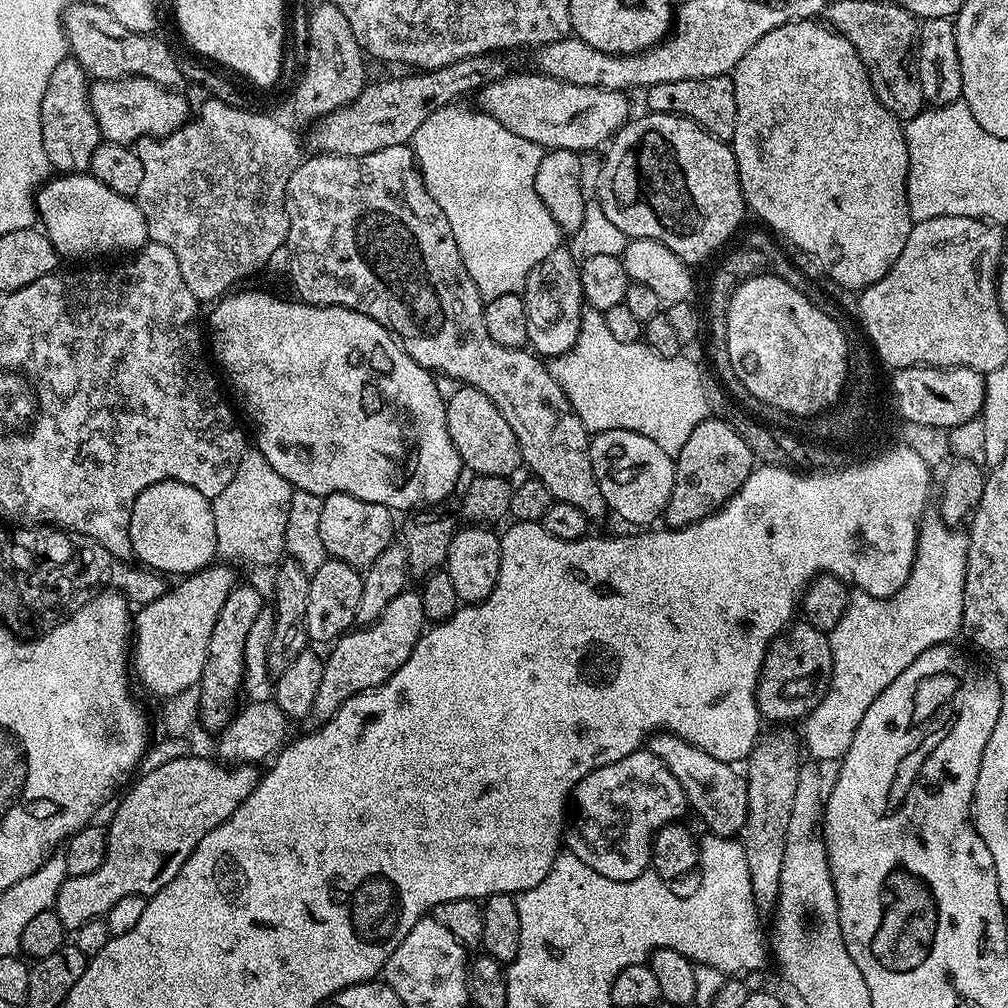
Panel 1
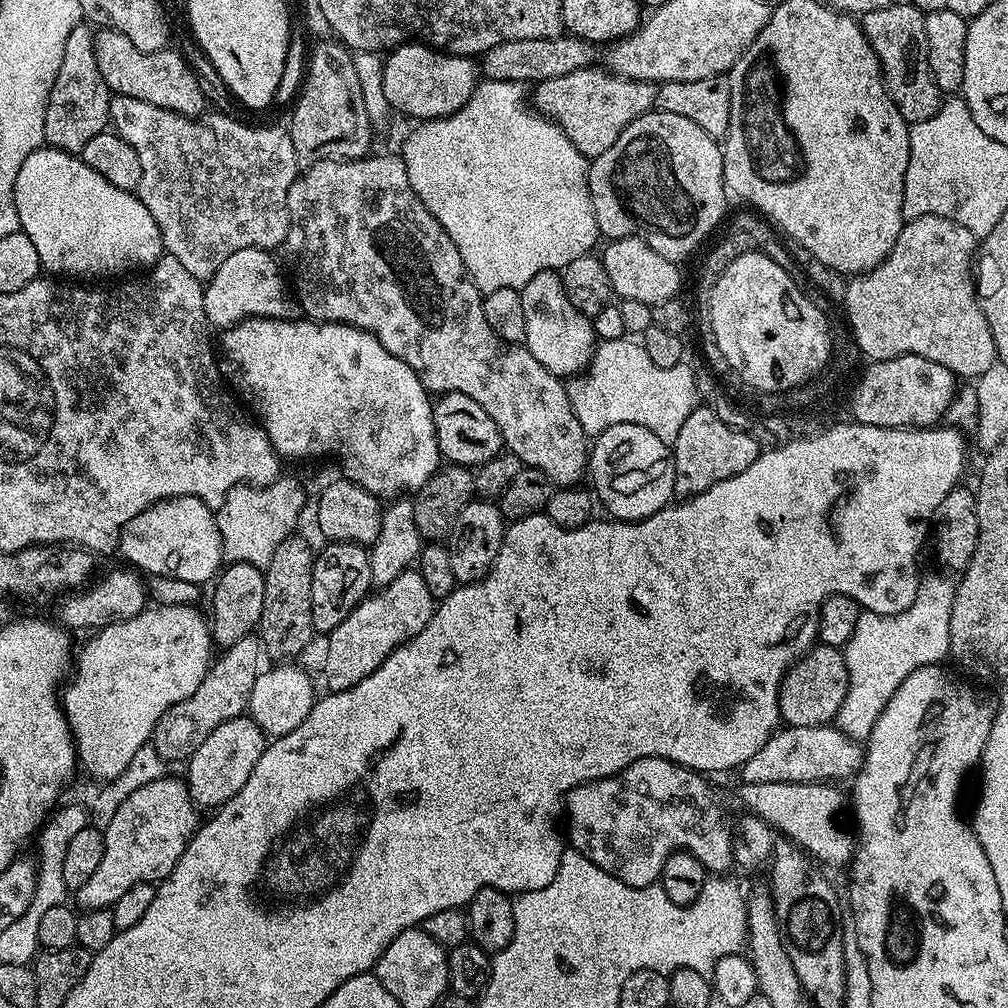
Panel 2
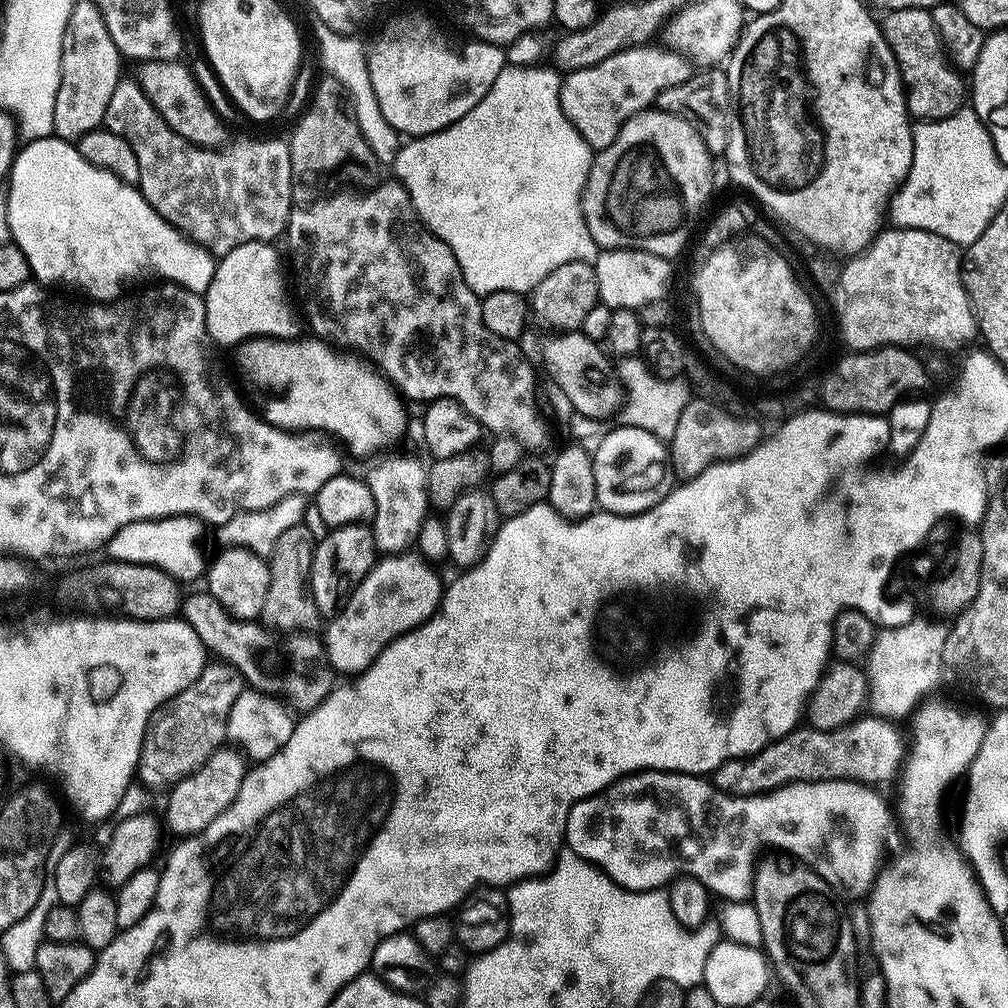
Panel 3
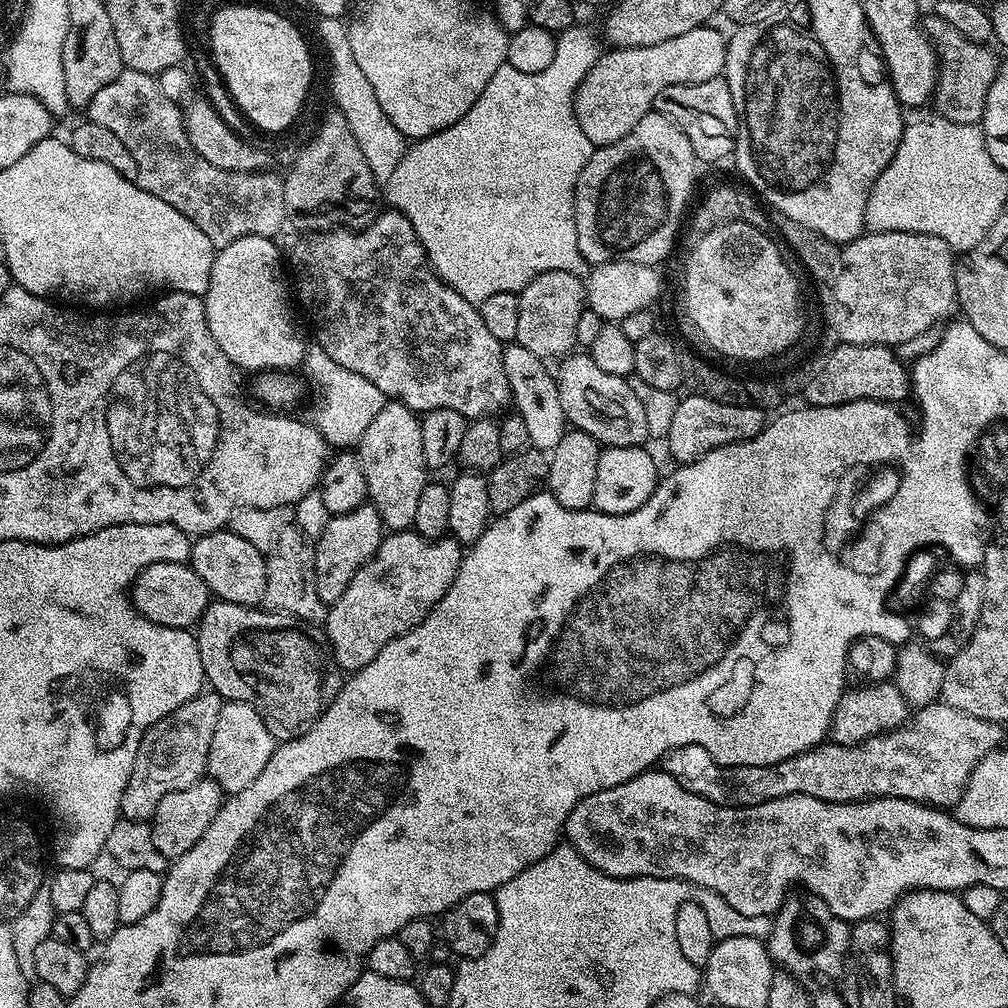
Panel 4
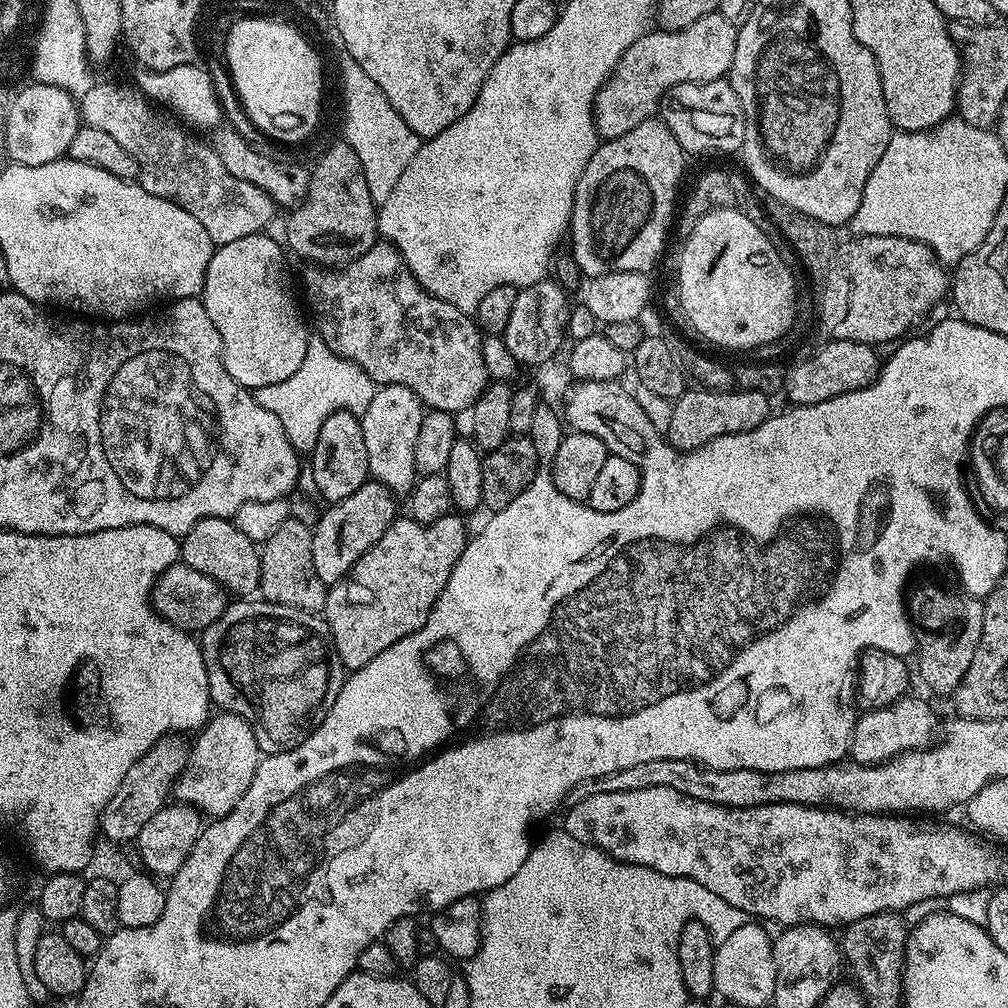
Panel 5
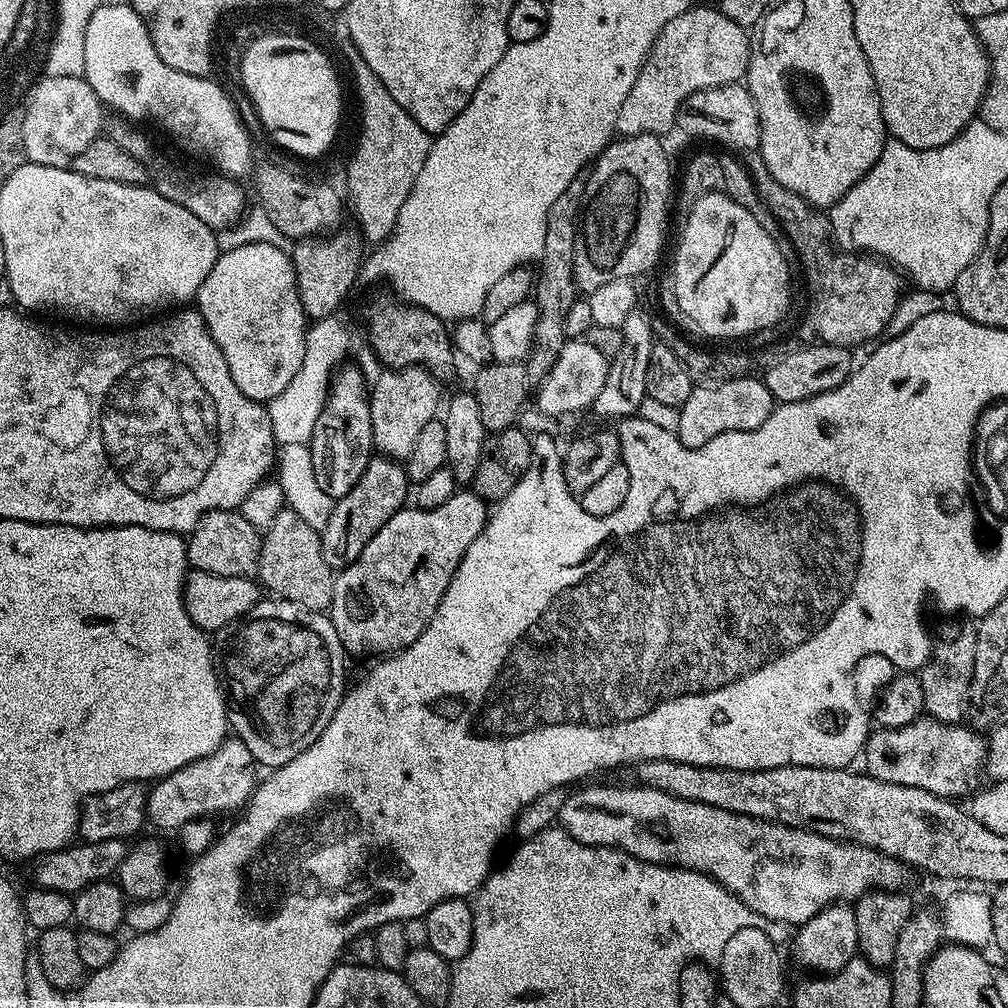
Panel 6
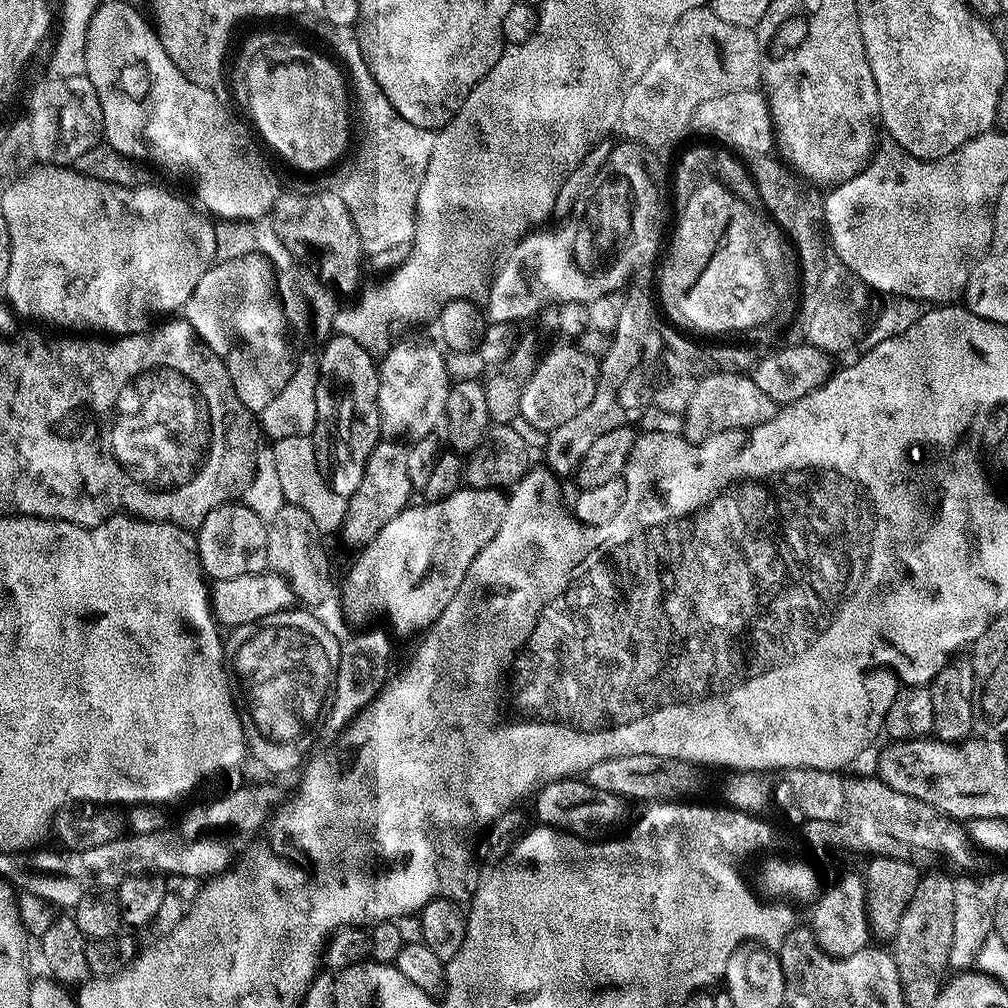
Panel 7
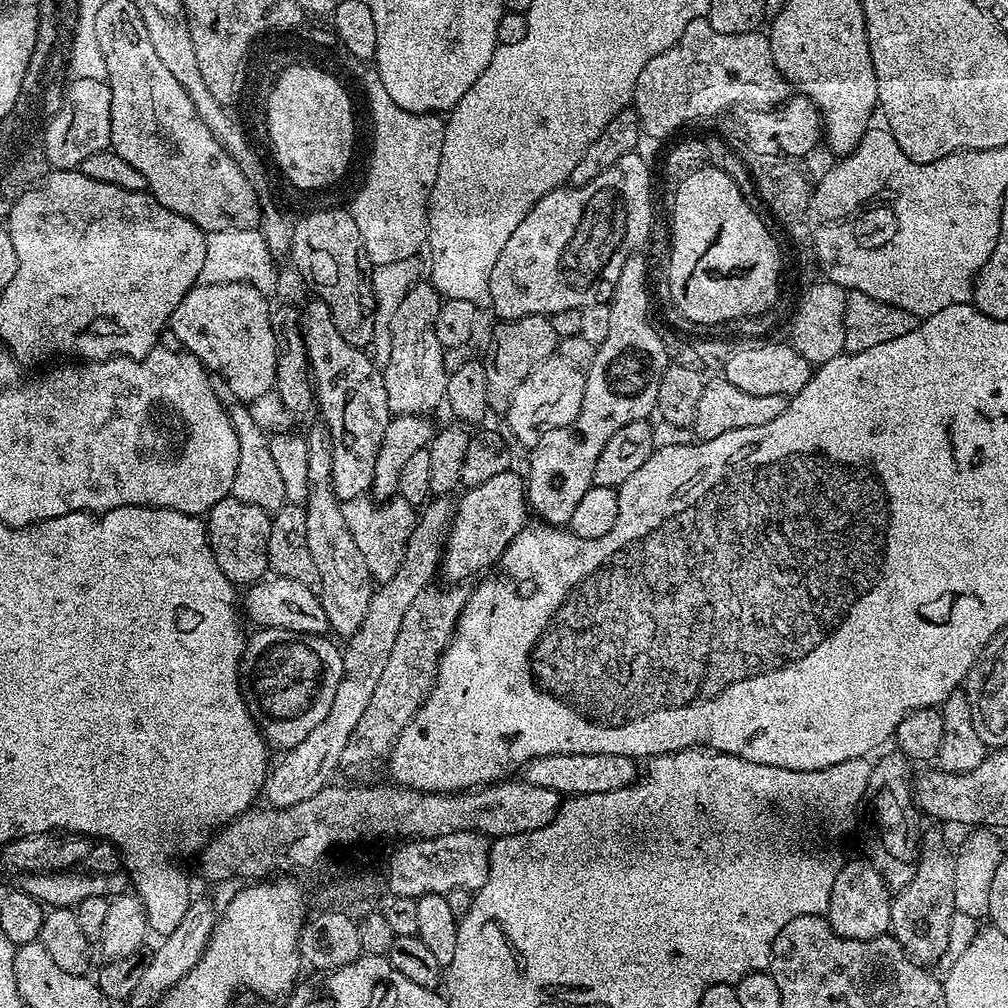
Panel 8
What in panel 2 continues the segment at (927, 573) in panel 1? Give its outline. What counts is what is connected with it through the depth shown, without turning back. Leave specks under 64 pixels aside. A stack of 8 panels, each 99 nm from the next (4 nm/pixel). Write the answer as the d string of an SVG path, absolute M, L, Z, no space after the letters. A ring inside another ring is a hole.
M944 576L923 577L914 602L898 614L883 616L861 611L858 626L854 626L850 642L842 649L848 671L848 689L834 721L835 727L852 740L867 741L874 730L874 722L878 722L882 710L886 710L886 704L894 698L894 692L907 676L927 664L940 664L943 656L949 655L950 614L956 589L953 581Z

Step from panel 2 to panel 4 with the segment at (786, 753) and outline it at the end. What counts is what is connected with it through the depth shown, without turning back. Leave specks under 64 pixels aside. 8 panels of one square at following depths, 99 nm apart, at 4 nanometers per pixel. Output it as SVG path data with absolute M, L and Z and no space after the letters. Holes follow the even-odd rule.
M933 702L917 707L907 723L895 728L893 732L883 732L881 736L875 736L854 746L825 742L782 762L762 766L738 766L718 764L702 746L687 744L665 754L659 760L658 768L659 771L670 774L670 778L674 778L682 786L686 786L690 794L698 794L718 806L731 808L749 808L762 802L770 802L774 798L787 796L809 796L843 804L851 804L854 800L871 800L874 796L893 796L917 800L920 804L948 810L959 804L964 788L978 762L982 762L986 754L995 752L1005 743L1004 732L1006 728L1003 724L962 714L962 710L954 710L954 706L943 702Z

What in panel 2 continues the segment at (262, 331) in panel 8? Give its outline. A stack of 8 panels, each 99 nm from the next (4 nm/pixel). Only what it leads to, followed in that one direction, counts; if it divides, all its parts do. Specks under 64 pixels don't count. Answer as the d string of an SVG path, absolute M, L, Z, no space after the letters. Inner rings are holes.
M247 248L230 254L230 258L218 266L204 290L204 313L208 315L208 323L213 329L231 328L233 324L253 320L255 316L271 320L294 320L301 315L300 301L286 276L284 281L272 256L275 255L263 248Z

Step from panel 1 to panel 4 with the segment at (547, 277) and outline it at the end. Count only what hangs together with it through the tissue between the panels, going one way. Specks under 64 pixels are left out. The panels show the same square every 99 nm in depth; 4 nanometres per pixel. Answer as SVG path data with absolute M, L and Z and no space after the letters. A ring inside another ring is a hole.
M586 352L565 357L561 363L563 364L556 377L565 421L573 429L590 434L602 446L624 446L624 440L620 440L620 400L632 400L628 392L634 386L623 376L601 370Z

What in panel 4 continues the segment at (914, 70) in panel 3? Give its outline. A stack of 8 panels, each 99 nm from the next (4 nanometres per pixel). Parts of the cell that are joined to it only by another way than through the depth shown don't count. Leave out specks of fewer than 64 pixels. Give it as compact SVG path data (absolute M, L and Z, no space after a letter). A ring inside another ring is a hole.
M928 14L923 17L922 23L938 57L938 75L934 93L935 111L950 122L979 125L984 119L986 94L990 94L990 86L1002 63L1001 57L996 57L988 44L970 42L970 38L966 38L966 34L959 32L955 26L950 26L946 18Z

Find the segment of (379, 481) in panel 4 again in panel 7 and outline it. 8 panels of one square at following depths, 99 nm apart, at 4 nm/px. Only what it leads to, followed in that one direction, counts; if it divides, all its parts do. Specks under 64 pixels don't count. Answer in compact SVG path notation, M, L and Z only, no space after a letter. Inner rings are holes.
M404 340L401 344L396 342L379 361L378 414L380 430L385 437L419 438L433 435L436 429L432 428L439 424L441 427L450 379L448 364L444 361L445 353L433 344L419 344L416 340Z

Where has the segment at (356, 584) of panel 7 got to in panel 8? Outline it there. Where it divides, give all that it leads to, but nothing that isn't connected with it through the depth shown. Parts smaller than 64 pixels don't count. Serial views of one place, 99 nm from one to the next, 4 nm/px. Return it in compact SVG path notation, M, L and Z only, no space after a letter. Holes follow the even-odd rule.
M516 470L497 474L495 478L482 482L482 486L474 486L463 494L460 504L458 500L455 505L452 528L444 541L442 576L444 572L448 582L464 582L467 576L479 577L487 573L530 520L526 480Z

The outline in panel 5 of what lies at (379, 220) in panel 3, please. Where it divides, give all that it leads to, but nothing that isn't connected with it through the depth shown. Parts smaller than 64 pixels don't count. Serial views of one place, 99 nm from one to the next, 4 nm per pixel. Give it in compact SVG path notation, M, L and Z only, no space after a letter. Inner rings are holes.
M378 242L373 248L366 250L366 254L362 258L345 264L339 270L329 270L323 266L312 266L309 269L309 272L304 276L304 292L308 295L309 309L307 308L307 311L310 313L315 335L323 339L335 355L340 355L342 359L349 360L365 371L375 385L397 384L398 386L406 386L410 390L414 390L414 394L418 394L425 409L453 414L467 413L476 403L477 398L484 393L484 389L490 383L490 377L486 370L486 364L482 362L482 333L475 319L469 313L450 306L450 302L442 302L438 297L431 296L414 278L414 274L406 266L406 262L400 256L400 251L397 248L393 248L387 242Z

